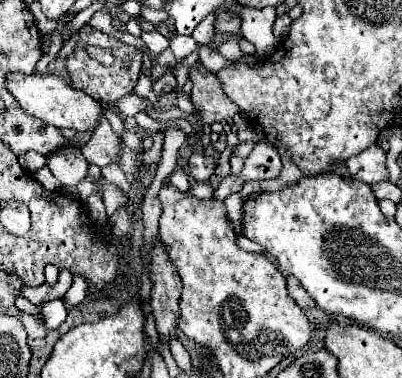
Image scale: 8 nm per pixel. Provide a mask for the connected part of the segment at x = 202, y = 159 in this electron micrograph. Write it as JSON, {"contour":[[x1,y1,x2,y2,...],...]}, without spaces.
{"contour":[[195,152,191,154,189,158,189,176,197,182,205,182,209,180,209,176,213,174,215,170,215,160,213,158,207,158,205,154,201,152]]}

